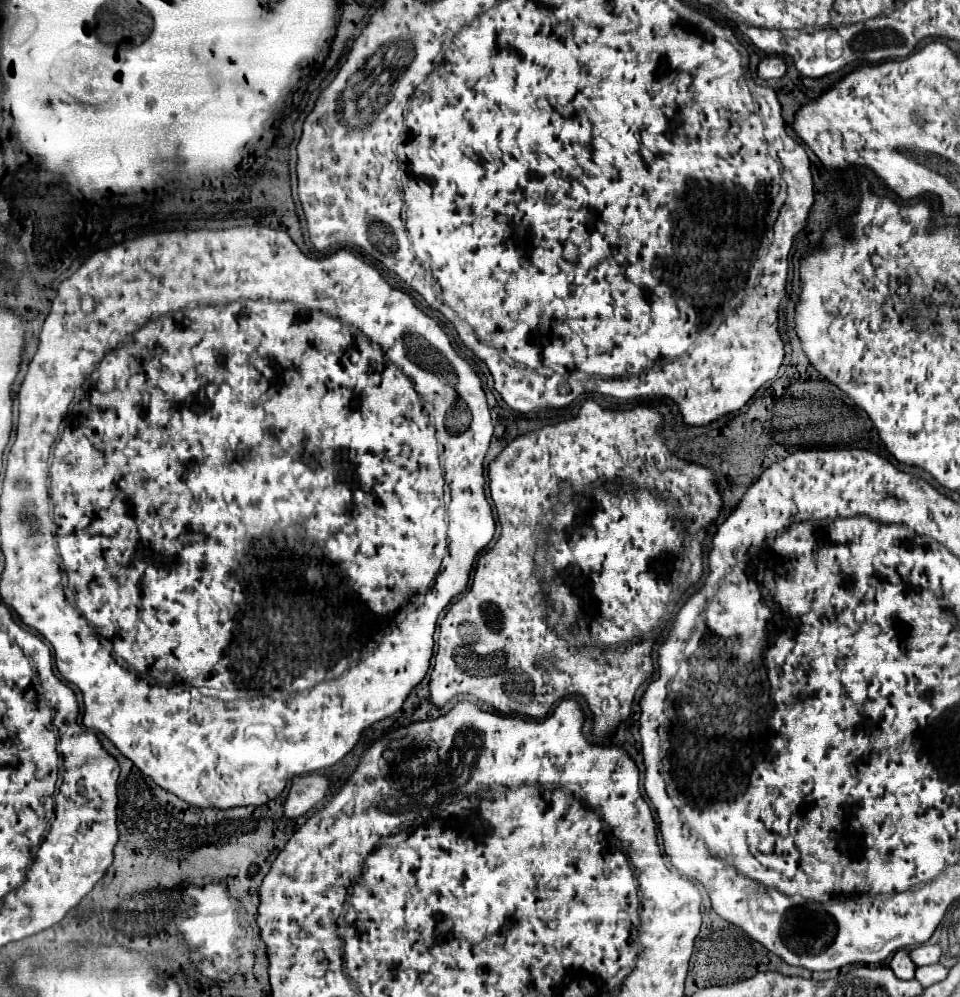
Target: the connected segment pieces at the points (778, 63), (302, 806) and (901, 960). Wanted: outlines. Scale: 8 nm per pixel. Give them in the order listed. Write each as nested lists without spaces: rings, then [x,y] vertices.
[[[770,56],[770,58],[764,58],[758,66],[758,76],[762,80],[774,80],[774,78],[780,78],[784,76],[786,72],[786,62],[780,58],[780,56]]]
[[[308,774],[308,780],[294,780],[284,804],[288,818],[298,818],[324,800],[330,788],[330,780],[320,774]]]
[[[898,950],[898,952],[892,956],[892,960],[890,960],[890,968],[892,968],[892,972],[894,972],[898,978],[910,980],[910,978],[914,978],[916,964],[912,962],[912,958],[910,958],[910,954],[908,954],[906,950]]]

